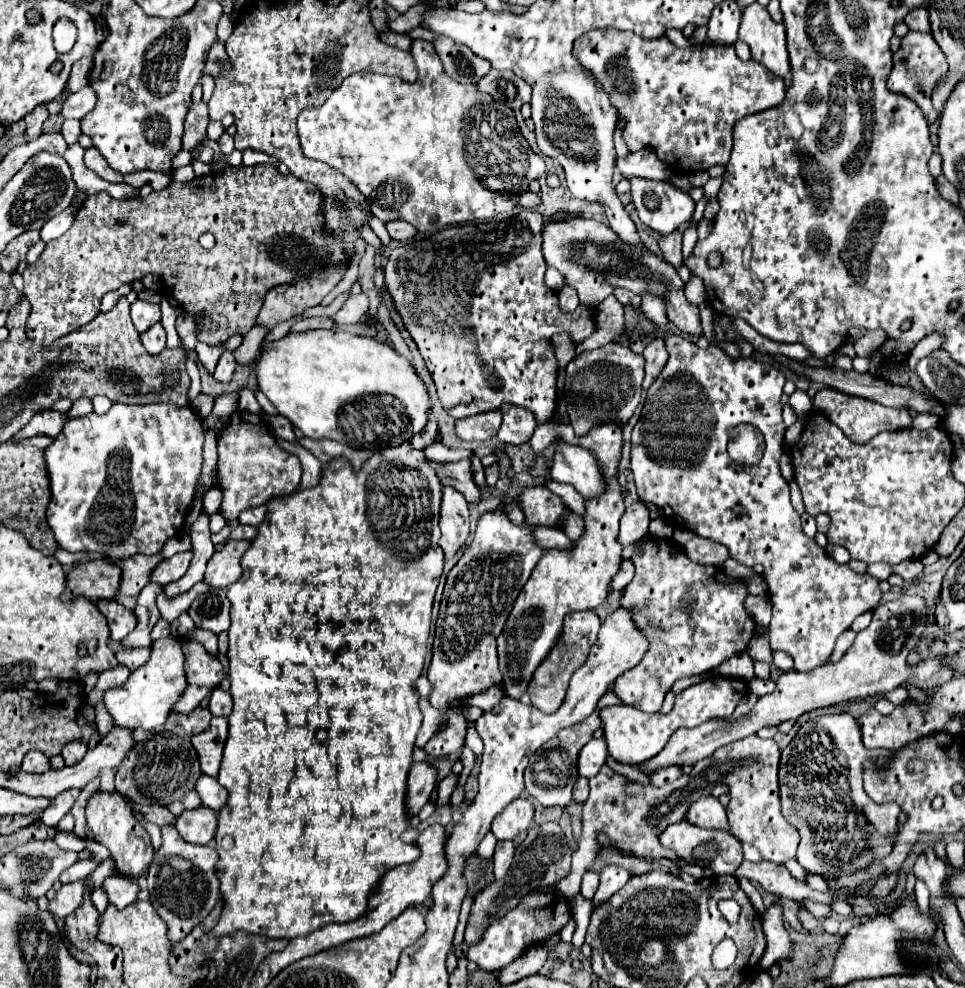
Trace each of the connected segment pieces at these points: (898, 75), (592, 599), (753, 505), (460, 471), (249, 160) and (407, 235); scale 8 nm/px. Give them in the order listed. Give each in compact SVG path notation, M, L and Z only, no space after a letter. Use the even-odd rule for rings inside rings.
M910 30L902 38L900 50L894 54L894 66L888 76L888 90L894 94L904 94L912 102L916 102L918 108L922 110L922 114L926 116L926 120L930 124L936 124L940 120L940 114L932 106L932 92L934 92L934 86L938 84L938 80L942 76L946 76L946 72L948 72L946 56L940 50L940 46L936 44L936 40L932 38L932 34Z
M600 424L580 438L568 438L568 442L586 448L596 458L606 488L602 494L584 502L584 532L574 542L572 550L546 550L542 554L508 616L504 632L498 636L500 672L504 676L506 694L512 698L520 698L520 694L526 692L534 670L556 644L564 616L576 610L592 610L608 598L608 582L618 572L622 562L622 546L616 540L618 520L626 509L618 484L618 466L624 444L622 424Z
M672 334L666 336L666 350L670 352L670 360L650 386L642 416L632 430L632 474L638 496L640 500L656 504L662 514L668 514L664 518L670 524L724 544L730 550L730 556L740 564L764 566L764 580L770 588L768 598L772 602L770 646L772 650L788 652L794 658L794 668L798 672L810 672L816 666L826 664L836 638L850 628L856 616L878 606L882 598L880 582L868 572L858 574L848 564L838 564L830 558L824 548L810 540L816 534L816 520L810 514L802 514L800 524L800 514L790 504L788 482L778 470L786 430L780 404L784 372L770 362L754 358L732 360L716 346L700 350L692 340ZM742 422L756 426L764 434L766 448L758 466L742 466L728 456L728 436Z
M460 460L456 464L442 464L438 468L438 478L440 478L442 486L452 486L458 492L462 492L470 506L480 504L482 494L480 494L480 488L476 486L476 482L472 478L470 460Z
M246 148L243 152L242 164L245 166L254 166L260 163L270 163L276 165L278 160L273 156L264 154L263 152L256 152L250 148Z
M396 220L396 222L388 222L386 224L390 238L398 240L398 242L408 242L416 236L416 228L412 228L412 224L404 222L404 220Z

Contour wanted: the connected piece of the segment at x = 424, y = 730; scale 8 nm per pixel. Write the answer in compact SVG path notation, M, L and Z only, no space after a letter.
M420 698L420 710L424 714L424 722L422 722L422 728L418 732L416 746L424 746L434 736L434 732L438 730L438 724L442 720L442 712L432 710L432 704L428 702L428 698Z

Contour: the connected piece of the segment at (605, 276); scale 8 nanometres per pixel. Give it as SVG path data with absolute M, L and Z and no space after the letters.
M576 218L576 220L548 220L542 228L542 254L548 266L554 266L558 272L562 272L566 286L574 288L580 298L580 306L596 308L606 296L614 294L616 288L626 288L638 296L642 294L654 294L664 298L666 302L666 316L668 320L680 328L680 332L688 336L702 336L702 320L698 306L686 300L684 296L684 282L678 276L676 268L668 264L664 258L656 256L648 248L632 248L622 242L616 232L612 232L610 226Z

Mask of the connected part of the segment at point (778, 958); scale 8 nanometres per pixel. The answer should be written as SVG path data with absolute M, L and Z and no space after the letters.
M778 904L770 906L762 916L762 926L766 934L766 952L760 958L760 968L766 970L768 966L780 964L782 960L792 960L794 954L794 942L790 940L782 916L778 912Z

